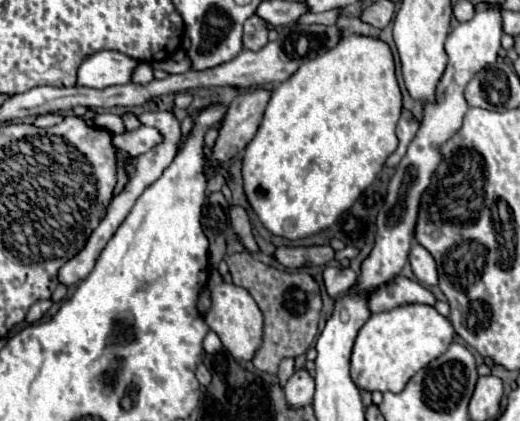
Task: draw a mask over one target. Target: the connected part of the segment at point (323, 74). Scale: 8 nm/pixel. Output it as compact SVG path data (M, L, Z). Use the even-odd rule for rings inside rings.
M345 35L337 47L329 49L323 55L317 55L313 61L305 61L295 75L291 75L287 81L279 83L273 89L273 95L269 99L269 105L265 109L263 115L263 123L257 131L257 135L253 137L253 141L245 147L243 153L243 163L241 163L241 175L243 175L243 191L245 197L251 205L251 209L255 211L257 219L263 223L263 227L277 237L285 237L289 241L297 241L303 237L311 237L319 231L325 231L327 227L331 227L337 217L347 211L357 197L375 181L377 173L381 171L381 167L385 165L385 159L397 149L397 137L395 137L395 125L397 119L401 115L401 89L397 85L397 77L395 77L395 63L393 63L393 53L389 49L387 43L383 43L381 39L373 39L373 37L363 37L363 35Z

